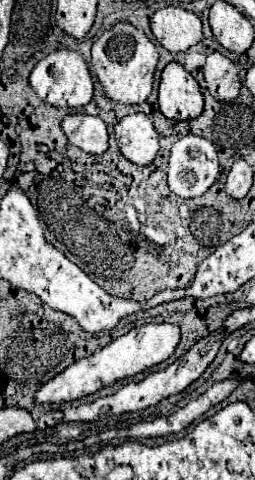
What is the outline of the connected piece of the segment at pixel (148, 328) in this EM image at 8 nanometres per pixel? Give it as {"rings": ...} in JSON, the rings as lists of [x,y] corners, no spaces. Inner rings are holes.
{"rings":[[[146,323],[146,325],[134,327],[126,335],[114,339],[104,349],[72,363],[62,373],[52,377],[48,383],[44,383],[40,387],[40,391],[36,393],[34,399],[36,399],[36,403],[66,403],[66,401],[76,401],[80,397],[92,395],[102,387],[114,385],[120,379],[132,377],[140,371],[146,371],[158,363],[166,361],[174,353],[178,341],[180,341],[180,327],[174,323]]]}

